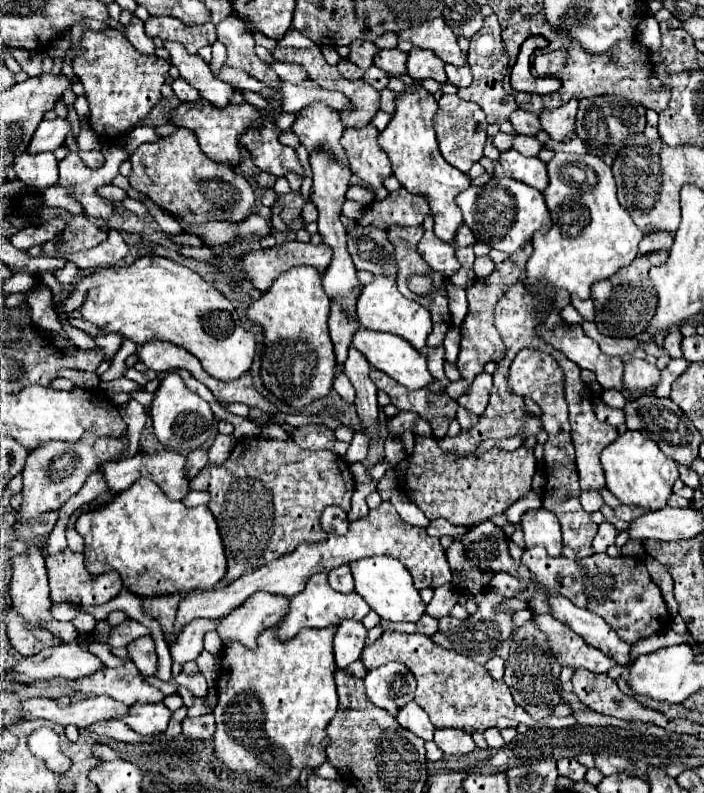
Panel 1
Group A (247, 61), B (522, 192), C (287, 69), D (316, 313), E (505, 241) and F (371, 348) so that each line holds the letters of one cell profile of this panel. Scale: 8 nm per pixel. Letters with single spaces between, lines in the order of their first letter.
A
B E
C
D
F

